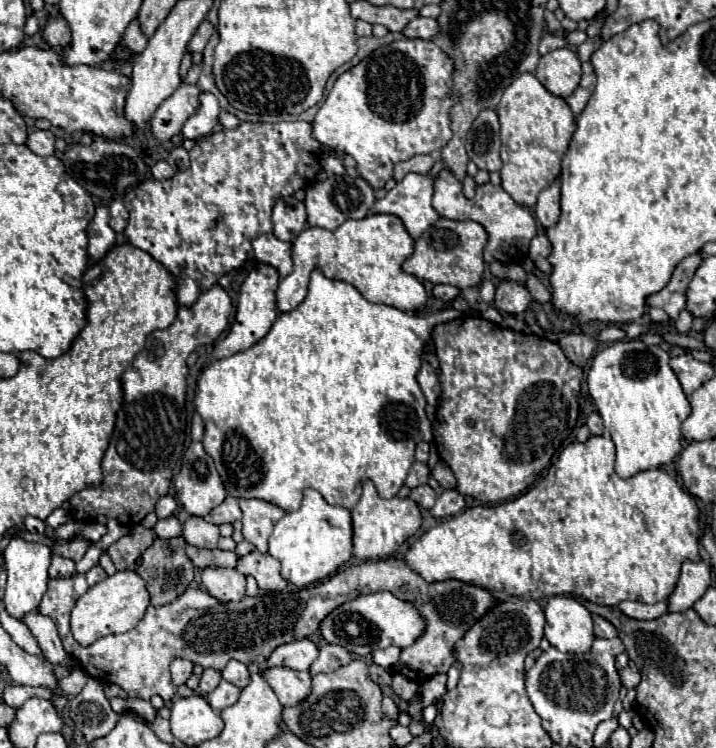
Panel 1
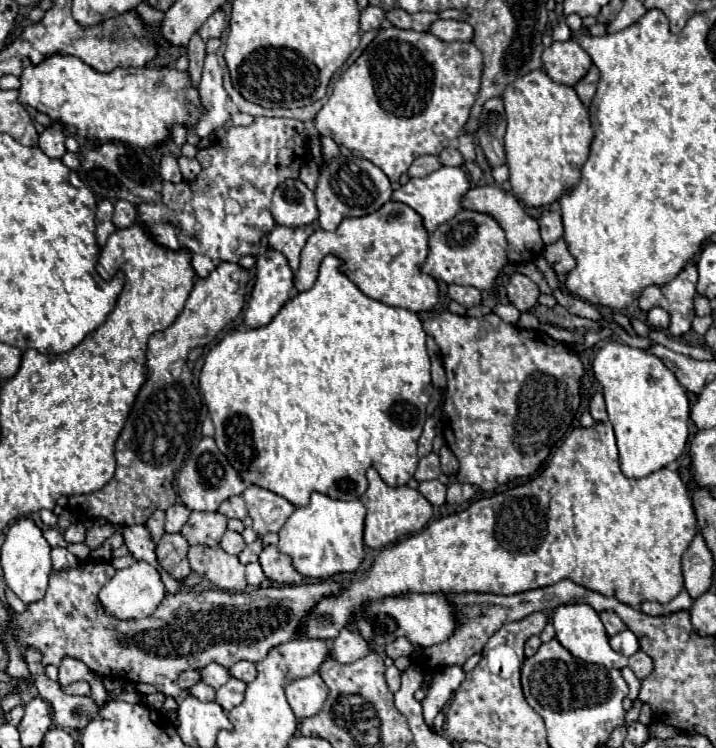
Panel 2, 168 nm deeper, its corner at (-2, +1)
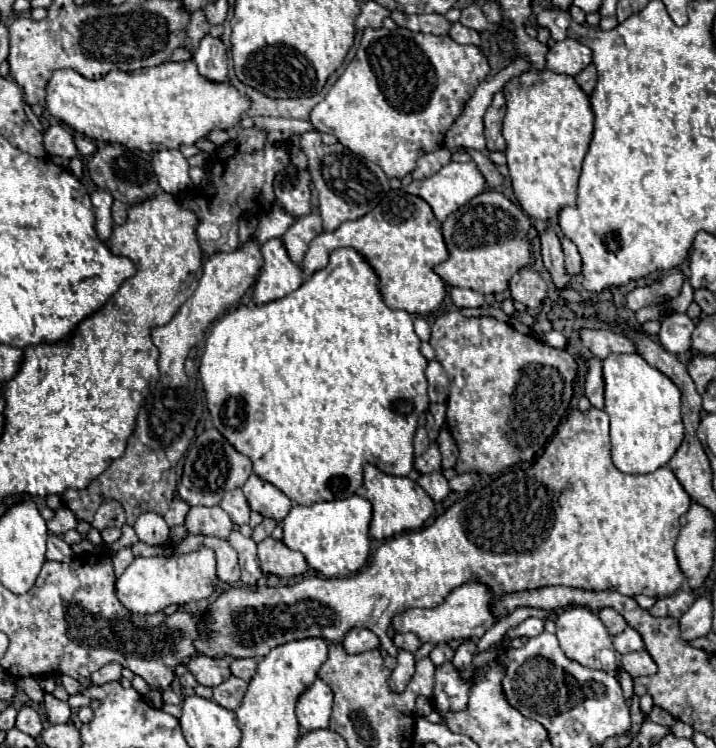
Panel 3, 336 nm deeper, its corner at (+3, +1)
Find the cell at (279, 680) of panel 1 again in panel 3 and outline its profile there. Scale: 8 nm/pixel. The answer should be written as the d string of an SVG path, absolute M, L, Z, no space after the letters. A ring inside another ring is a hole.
M316 679L314 685L298 699L296 715L298 723L306 731L328 727L332 715L332 689L322 679Z

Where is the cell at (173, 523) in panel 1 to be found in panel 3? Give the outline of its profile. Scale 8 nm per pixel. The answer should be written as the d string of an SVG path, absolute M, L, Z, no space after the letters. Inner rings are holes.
M176 497L168 509L168 513L164 515L164 521L168 523L168 527L176 527L176 525L182 525L184 519L186 519L186 513L188 513L190 505L186 501L182 501L180 497Z

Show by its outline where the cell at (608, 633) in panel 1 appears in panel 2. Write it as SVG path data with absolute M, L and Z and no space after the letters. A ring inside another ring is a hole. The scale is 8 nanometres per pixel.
M603 611L603 613L599 613L599 617L601 617L601 621L605 625L605 631L607 631L609 637L615 635L615 633L619 633L619 631L625 631L627 629L627 625L613 611Z

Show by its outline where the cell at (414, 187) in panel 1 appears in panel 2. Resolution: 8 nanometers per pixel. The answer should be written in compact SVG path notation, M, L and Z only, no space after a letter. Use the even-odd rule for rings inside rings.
M441 167L437 171L433 171L427 177L421 179L409 179L401 189L397 189L393 193L393 201L405 203L409 205L415 213L421 215L423 225L427 231L435 231L441 223L449 221L451 217L455 217L461 211L459 199L463 197L463 193L471 187L469 177L465 175L465 171L461 167Z

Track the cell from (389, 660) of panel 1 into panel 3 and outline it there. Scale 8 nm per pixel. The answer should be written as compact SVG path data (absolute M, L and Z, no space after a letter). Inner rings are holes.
M396 633L396 635L394 635L394 643L396 643L396 647L408 649L408 651L412 651L412 653L422 645L420 639L418 639L414 633Z

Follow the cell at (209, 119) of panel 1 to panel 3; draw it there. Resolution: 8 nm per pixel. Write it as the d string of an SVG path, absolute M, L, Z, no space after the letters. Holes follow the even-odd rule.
M204 35L194 53L194 63L198 65L198 71L210 81L228 79L228 55L222 39Z

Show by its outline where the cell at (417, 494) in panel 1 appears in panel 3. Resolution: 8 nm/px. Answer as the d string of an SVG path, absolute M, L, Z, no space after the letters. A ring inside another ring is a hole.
M434 471L434 473L420 475L418 485L422 485L422 487L426 489L426 493L428 493L436 503L438 503L438 501L442 501L442 499L450 493L448 479L442 475L442 471Z

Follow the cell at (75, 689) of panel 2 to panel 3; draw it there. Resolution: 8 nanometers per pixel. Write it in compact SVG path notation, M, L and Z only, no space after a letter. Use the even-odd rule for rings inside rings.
M112 661L108 665L104 665L100 671L96 671L92 675L92 685L104 685L104 683L110 683L110 681L118 681L122 677L122 665Z

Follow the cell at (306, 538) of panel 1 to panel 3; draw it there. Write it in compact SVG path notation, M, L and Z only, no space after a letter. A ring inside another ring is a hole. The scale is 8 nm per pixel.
M352 495L348 499L324 501L312 507L294 505L282 521L284 543L290 549L304 553L308 565L326 577L346 577L360 571L370 555L370 521L372 505L368 499Z

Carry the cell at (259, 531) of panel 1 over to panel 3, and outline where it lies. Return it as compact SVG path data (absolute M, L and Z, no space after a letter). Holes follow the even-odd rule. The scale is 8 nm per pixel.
M256 473L248 477L242 491L250 503L250 509L262 513L264 517L278 517L278 521L282 521L292 507L292 501L278 487L260 479Z

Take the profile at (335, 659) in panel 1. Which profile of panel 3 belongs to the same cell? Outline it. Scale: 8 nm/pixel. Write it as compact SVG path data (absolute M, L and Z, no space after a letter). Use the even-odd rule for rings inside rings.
M354 627L354 629L350 629L350 633L346 633L342 645L348 653L354 655L354 653L364 653L364 651L380 647L380 639L370 629Z

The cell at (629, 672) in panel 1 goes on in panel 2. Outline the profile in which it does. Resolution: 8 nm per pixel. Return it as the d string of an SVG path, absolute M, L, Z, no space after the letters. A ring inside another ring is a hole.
M637 651L635 655L629 657L629 669L635 673L637 679L645 679L653 671L653 661L643 651Z

